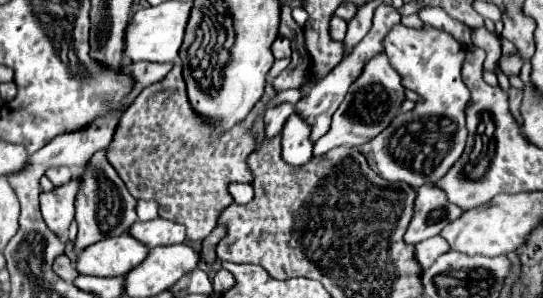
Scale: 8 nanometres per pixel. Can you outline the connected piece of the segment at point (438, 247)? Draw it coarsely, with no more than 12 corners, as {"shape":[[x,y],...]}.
{"shape":[[430,237],[416,245],[418,263],[428,269],[450,251],[444,237]]}

